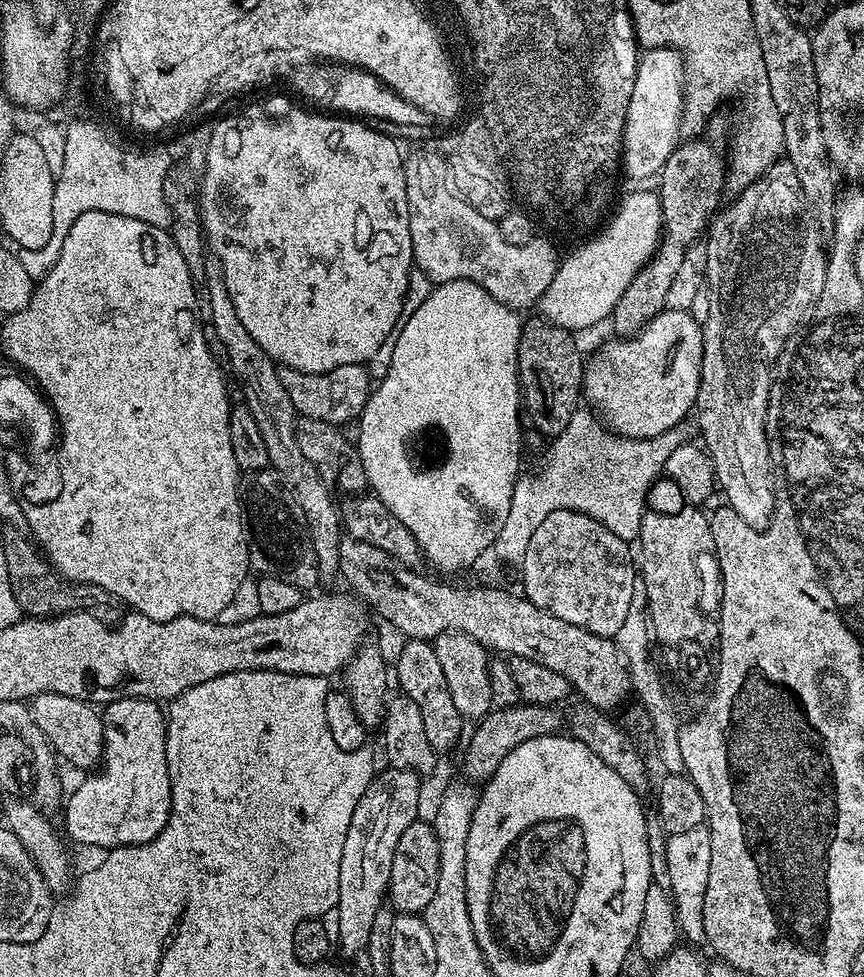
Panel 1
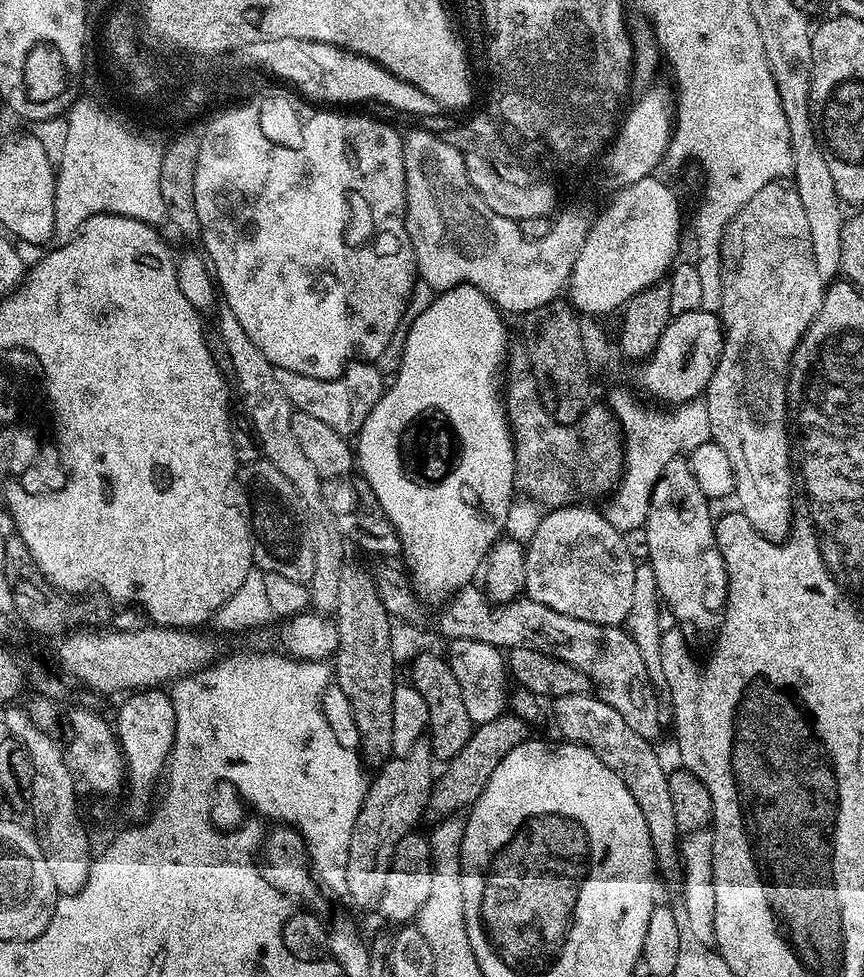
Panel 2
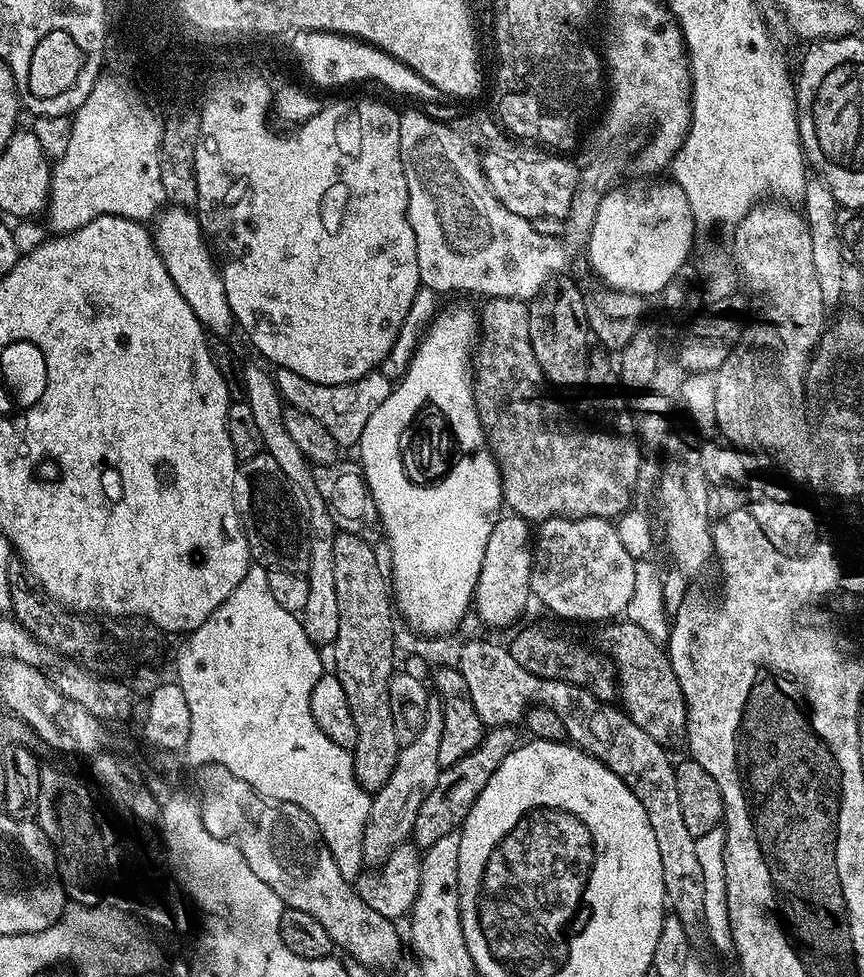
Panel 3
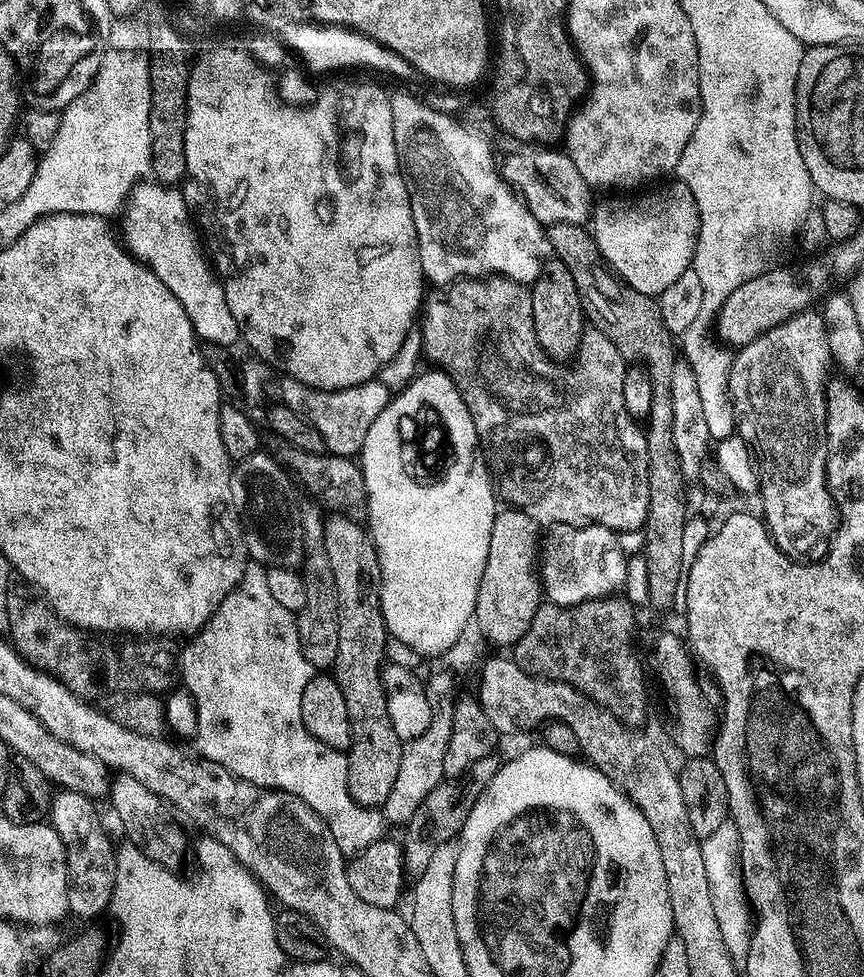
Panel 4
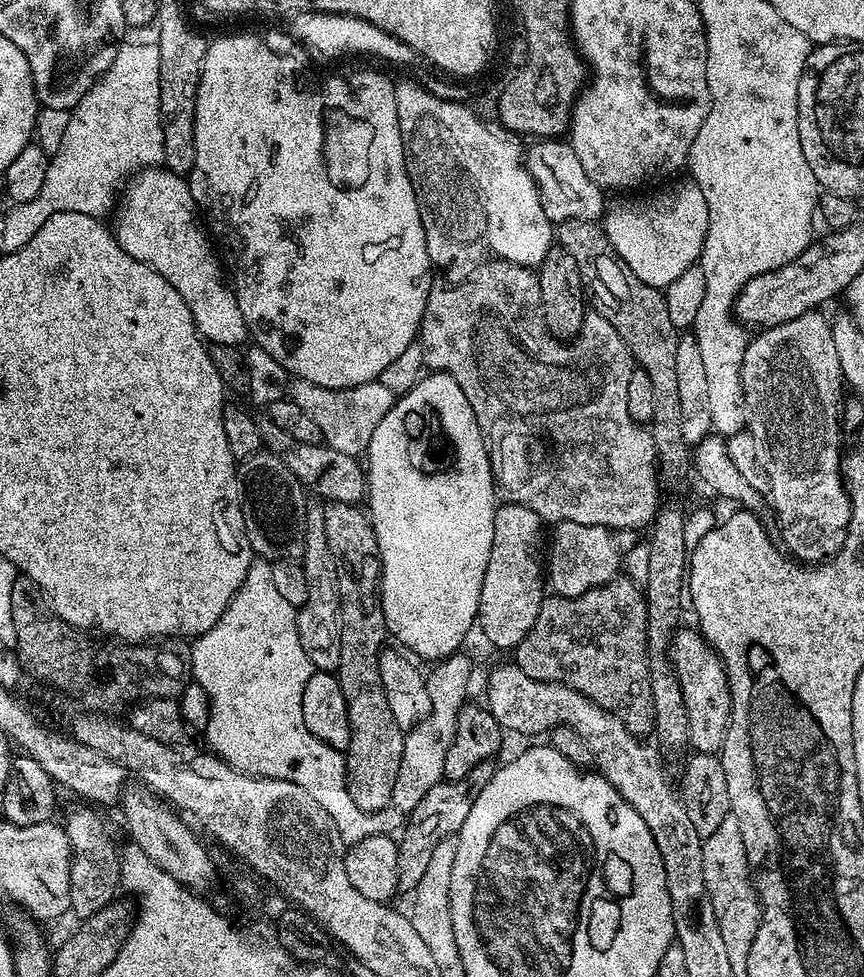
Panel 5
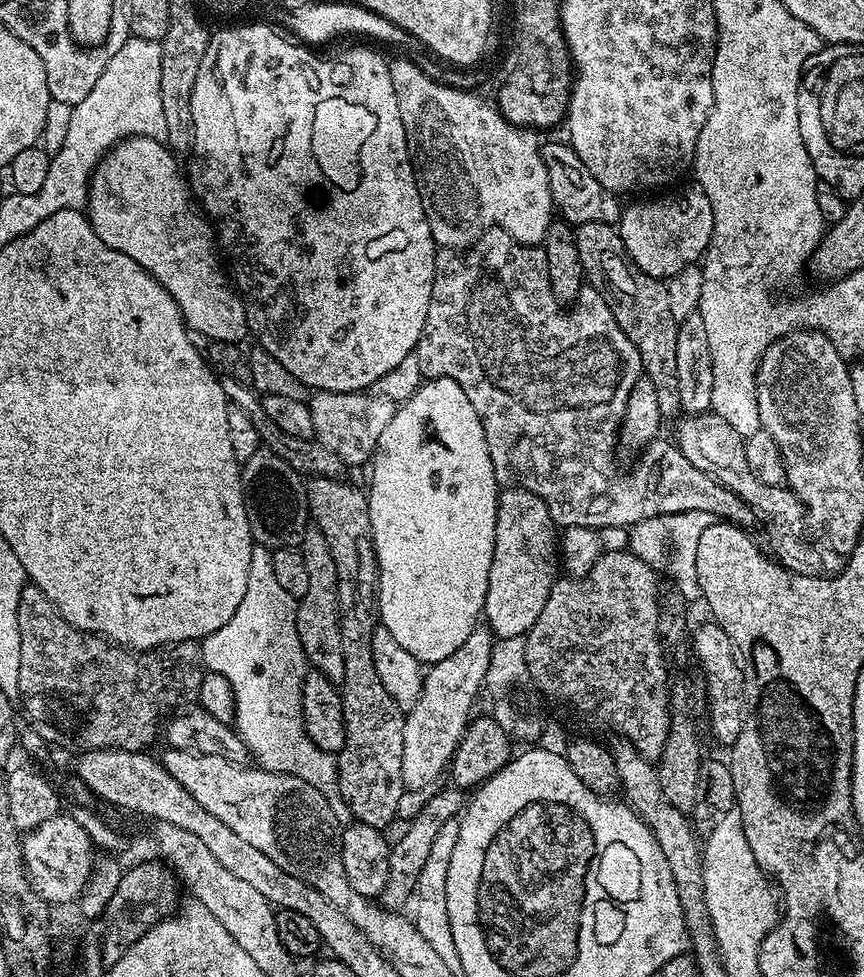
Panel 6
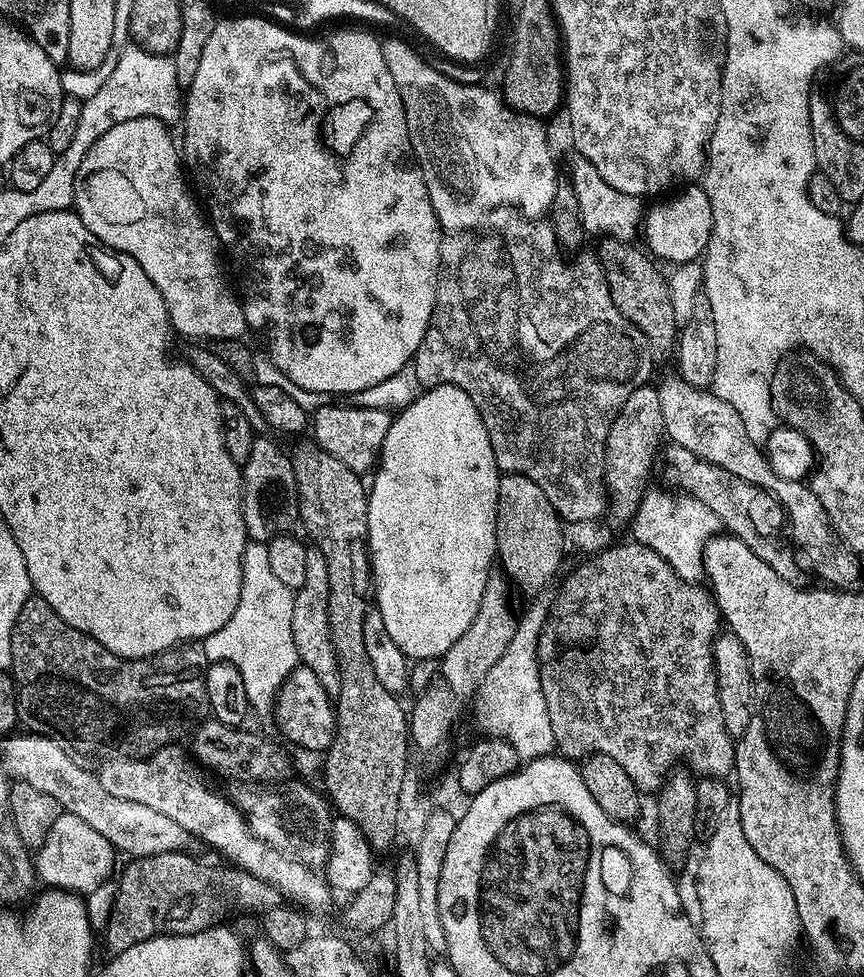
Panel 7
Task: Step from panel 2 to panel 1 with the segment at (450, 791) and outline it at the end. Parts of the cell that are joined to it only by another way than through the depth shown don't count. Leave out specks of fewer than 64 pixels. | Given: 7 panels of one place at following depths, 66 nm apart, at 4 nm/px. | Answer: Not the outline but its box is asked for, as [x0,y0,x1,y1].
[464,702,566,782]

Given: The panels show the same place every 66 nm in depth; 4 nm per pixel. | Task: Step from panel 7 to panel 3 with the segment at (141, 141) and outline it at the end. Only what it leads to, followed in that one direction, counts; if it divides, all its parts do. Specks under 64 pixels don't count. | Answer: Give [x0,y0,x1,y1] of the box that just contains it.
[154,206,234,337]

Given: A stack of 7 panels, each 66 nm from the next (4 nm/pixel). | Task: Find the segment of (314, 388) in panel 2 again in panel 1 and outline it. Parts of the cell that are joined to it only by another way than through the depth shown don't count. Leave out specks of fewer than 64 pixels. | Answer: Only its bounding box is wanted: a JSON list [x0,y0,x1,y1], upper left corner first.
[278,364,370,426]

